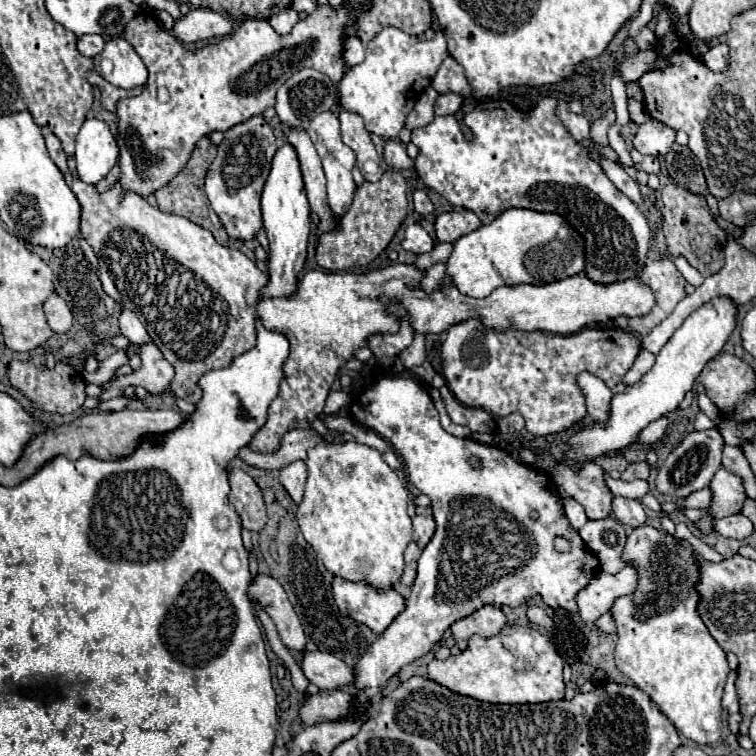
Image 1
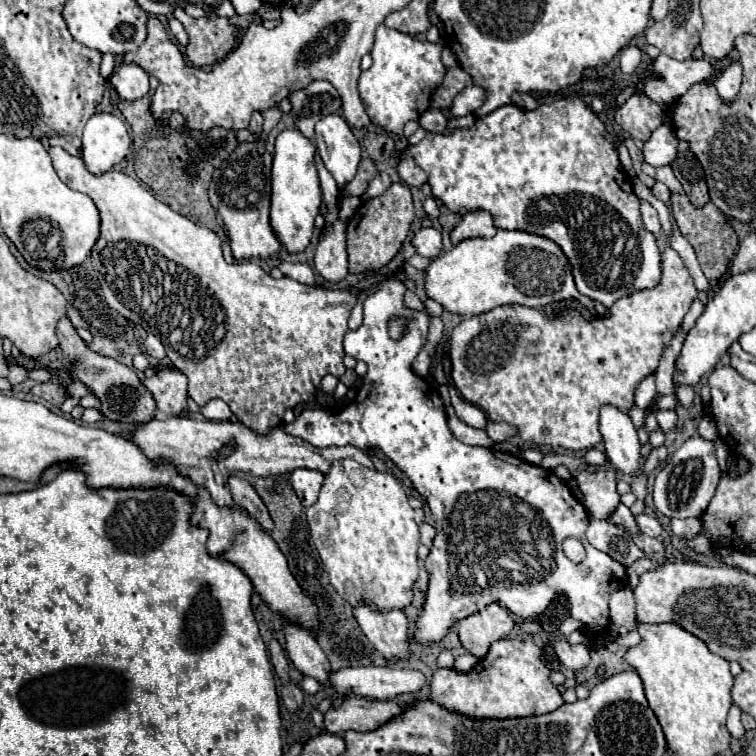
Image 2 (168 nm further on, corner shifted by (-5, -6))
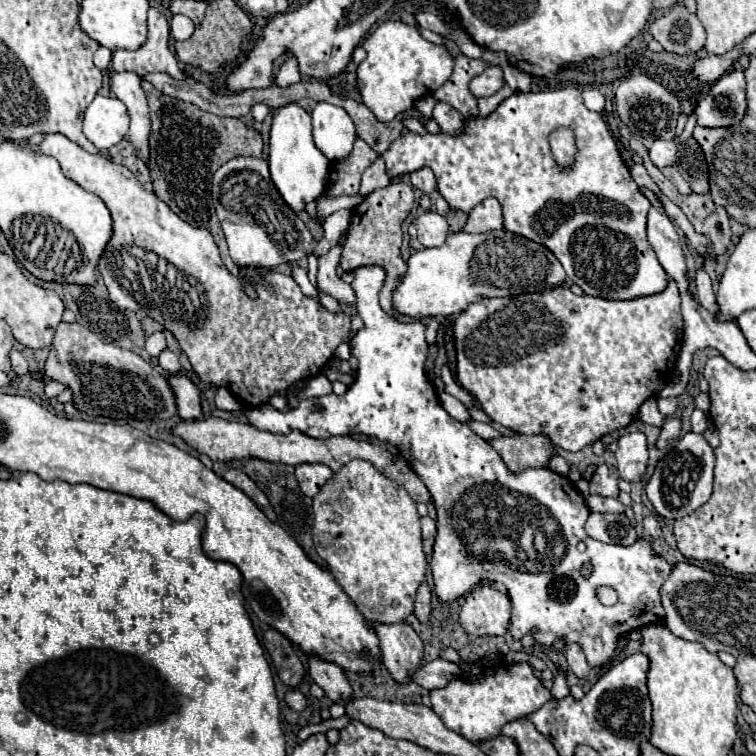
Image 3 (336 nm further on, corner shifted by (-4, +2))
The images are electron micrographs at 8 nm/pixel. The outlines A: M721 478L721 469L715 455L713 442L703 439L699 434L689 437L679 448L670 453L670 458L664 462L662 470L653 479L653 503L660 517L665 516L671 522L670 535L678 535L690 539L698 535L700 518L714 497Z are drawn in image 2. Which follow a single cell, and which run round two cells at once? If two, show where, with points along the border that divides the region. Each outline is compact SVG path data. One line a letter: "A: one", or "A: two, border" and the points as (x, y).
A: two, border (698, 518), (694, 516), (670, 519)

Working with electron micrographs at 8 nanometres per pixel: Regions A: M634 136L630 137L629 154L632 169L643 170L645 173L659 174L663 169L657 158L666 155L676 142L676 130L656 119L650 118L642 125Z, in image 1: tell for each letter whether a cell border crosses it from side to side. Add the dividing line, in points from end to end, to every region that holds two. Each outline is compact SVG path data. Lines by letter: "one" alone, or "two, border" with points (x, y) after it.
A: two, border (630, 147), (643, 154), (650, 154), (655, 158)

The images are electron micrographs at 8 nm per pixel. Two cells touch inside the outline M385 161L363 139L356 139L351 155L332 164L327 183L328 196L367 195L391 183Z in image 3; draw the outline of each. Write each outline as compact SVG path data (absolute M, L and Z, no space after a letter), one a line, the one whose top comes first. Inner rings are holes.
M356 139L351 155L332 164L327 183L328 196L353 196L359 193L362 174L379 156L363 139Z
M377 158L375 162L365 169L362 174L362 181L360 183L359 195L367 198L367 195L373 193L377 189L387 187L391 183L392 178L389 177L386 169L386 163L382 158Z

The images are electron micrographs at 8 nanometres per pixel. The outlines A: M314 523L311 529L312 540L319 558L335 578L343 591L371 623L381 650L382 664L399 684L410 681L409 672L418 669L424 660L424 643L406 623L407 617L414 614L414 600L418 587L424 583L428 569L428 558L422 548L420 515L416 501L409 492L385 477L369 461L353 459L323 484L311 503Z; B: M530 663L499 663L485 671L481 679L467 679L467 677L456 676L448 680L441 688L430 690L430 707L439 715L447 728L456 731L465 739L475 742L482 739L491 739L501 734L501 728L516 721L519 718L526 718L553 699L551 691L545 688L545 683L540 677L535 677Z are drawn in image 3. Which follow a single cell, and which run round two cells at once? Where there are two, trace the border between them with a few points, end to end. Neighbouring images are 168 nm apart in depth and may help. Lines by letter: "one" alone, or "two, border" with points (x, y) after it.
A: two, border (405, 621), (402, 620), (389, 624), (378, 621), (371, 623)
B: one

